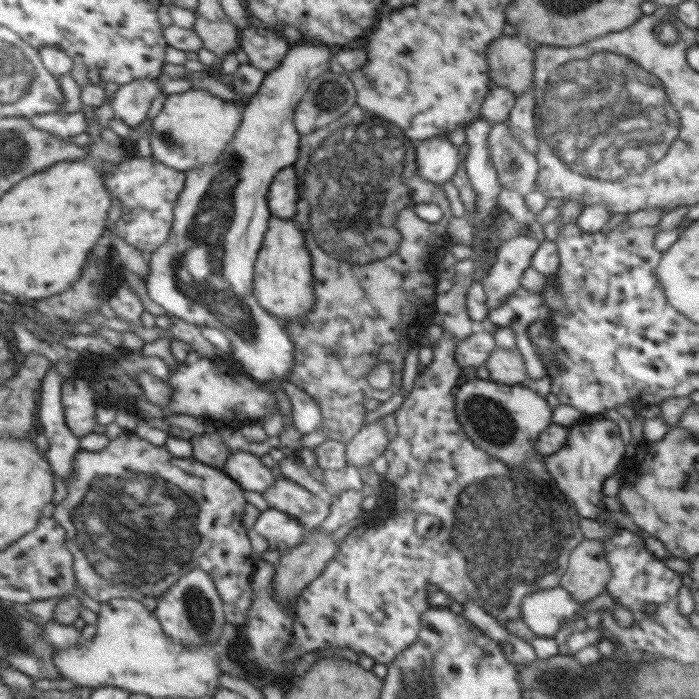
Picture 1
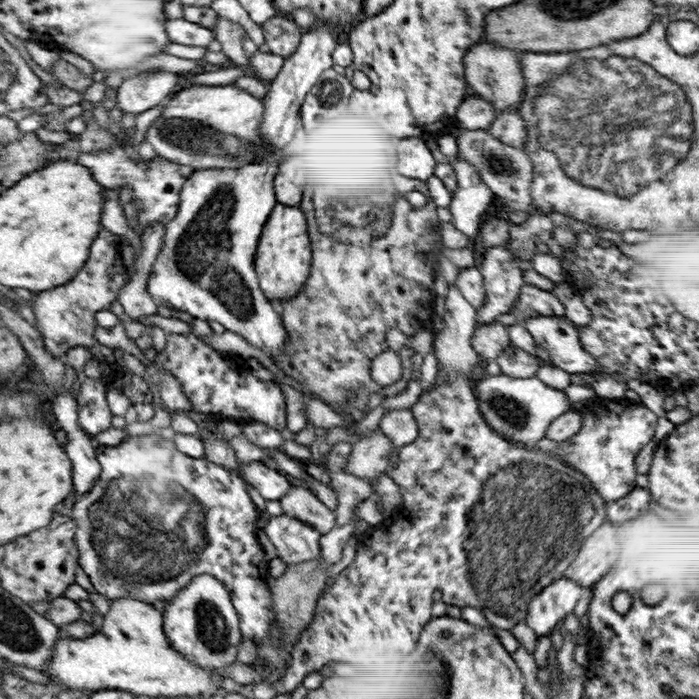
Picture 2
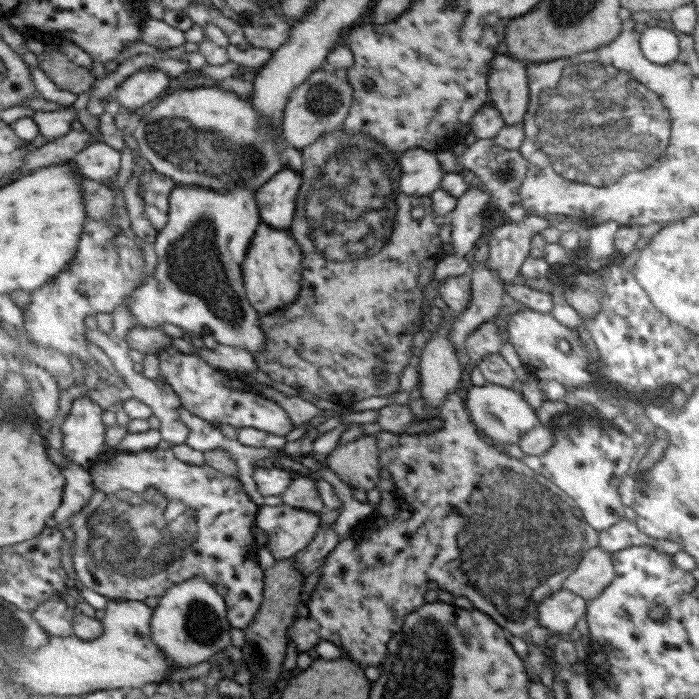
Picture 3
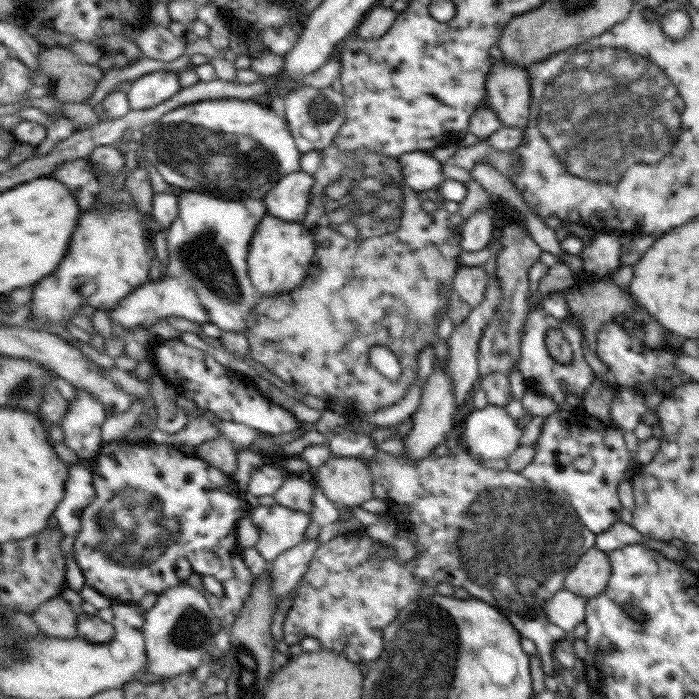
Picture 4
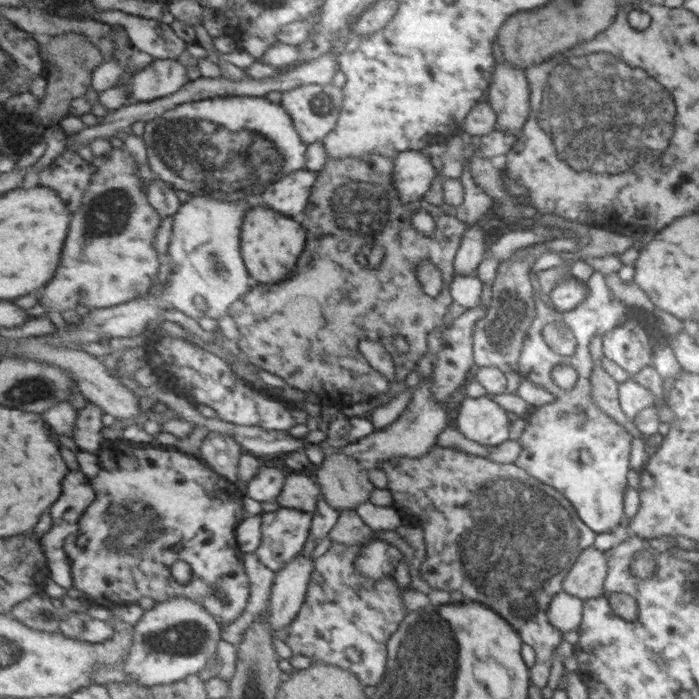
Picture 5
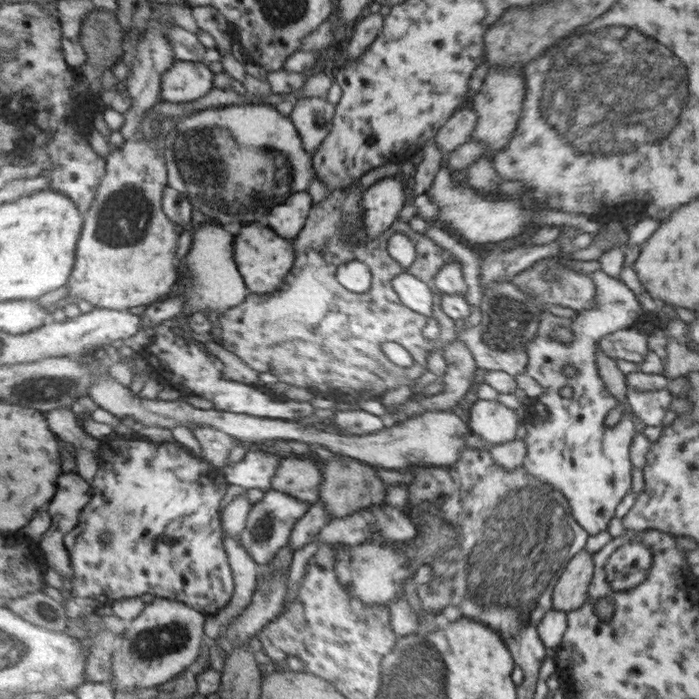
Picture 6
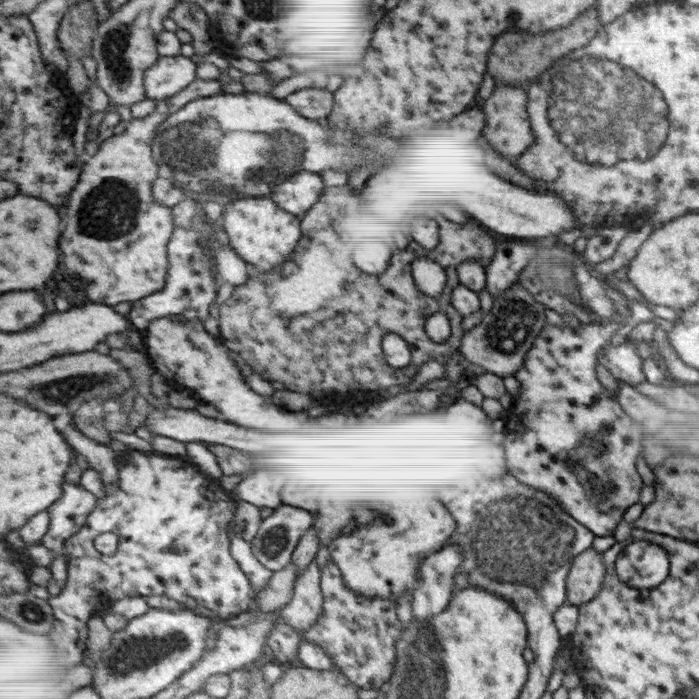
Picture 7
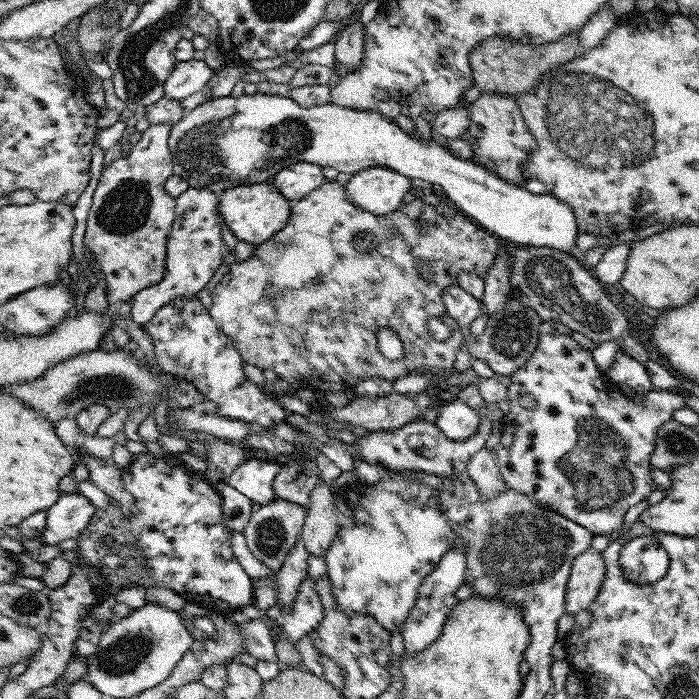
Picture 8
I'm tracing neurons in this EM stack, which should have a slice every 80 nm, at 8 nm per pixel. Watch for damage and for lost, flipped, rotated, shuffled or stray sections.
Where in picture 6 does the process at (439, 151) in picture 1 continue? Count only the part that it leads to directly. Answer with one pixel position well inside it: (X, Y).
(382, 203)

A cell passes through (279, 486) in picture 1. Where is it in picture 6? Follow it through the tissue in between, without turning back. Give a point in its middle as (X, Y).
(300, 478)

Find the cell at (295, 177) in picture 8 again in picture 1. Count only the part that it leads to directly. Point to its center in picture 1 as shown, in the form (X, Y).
(284, 196)

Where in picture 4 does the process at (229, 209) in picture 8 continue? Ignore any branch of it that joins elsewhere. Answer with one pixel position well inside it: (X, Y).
(281, 256)

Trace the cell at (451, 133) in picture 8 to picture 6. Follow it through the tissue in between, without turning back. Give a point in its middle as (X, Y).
(458, 130)

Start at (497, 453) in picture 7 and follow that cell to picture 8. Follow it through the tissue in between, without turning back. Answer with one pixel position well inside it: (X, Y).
(485, 467)

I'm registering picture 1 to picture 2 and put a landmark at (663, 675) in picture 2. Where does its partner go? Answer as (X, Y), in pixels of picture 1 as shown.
(668, 690)

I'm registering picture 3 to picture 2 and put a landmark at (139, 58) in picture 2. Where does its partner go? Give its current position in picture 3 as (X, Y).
(130, 59)

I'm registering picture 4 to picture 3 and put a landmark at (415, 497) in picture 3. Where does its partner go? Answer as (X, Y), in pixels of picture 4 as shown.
(409, 511)

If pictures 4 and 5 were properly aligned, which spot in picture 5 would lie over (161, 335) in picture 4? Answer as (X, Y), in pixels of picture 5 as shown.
(160, 336)

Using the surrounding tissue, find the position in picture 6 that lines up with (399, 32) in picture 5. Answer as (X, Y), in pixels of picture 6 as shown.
(389, 43)

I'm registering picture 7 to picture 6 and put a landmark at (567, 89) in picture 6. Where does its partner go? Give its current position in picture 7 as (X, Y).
(562, 107)

